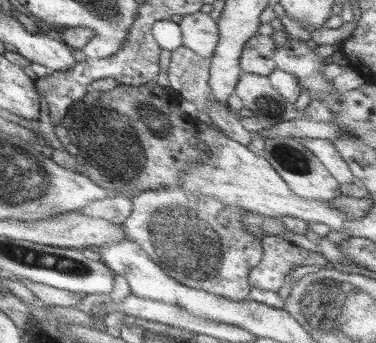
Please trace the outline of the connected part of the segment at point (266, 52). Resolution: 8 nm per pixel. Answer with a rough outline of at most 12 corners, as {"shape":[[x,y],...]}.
{"shape":[[255,34],[241,50],[241,72],[275,70],[273,40]]}

